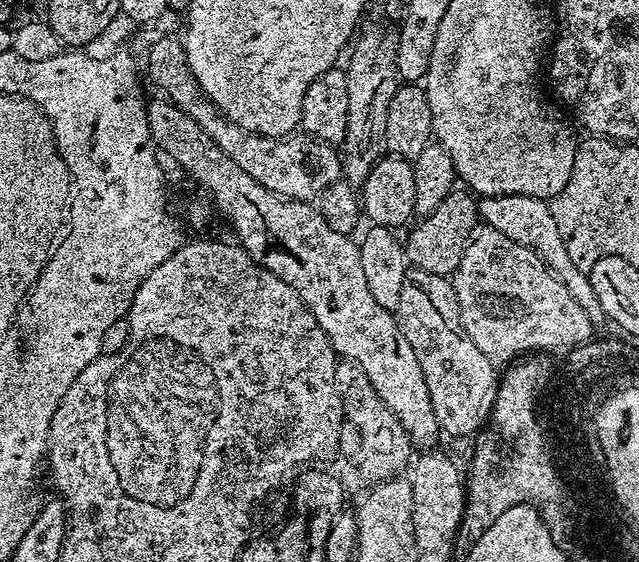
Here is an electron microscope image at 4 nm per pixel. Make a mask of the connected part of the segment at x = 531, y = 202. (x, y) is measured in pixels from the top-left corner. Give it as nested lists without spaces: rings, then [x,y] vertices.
[[[486,195],[478,202],[477,213],[484,226],[503,233],[503,237],[511,237],[515,245],[530,247],[547,264],[551,273],[555,273],[555,277],[567,285],[567,293],[575,297],[579,309],[583,309],[589,319],[597,321],[602,318],[599,297],[595,297],[595,289],[591,289],[588,274],[571,261],[563,233],[559,233],[559,225],[555,225],[555,217],[549,212],[546,200],[526,195]]]

